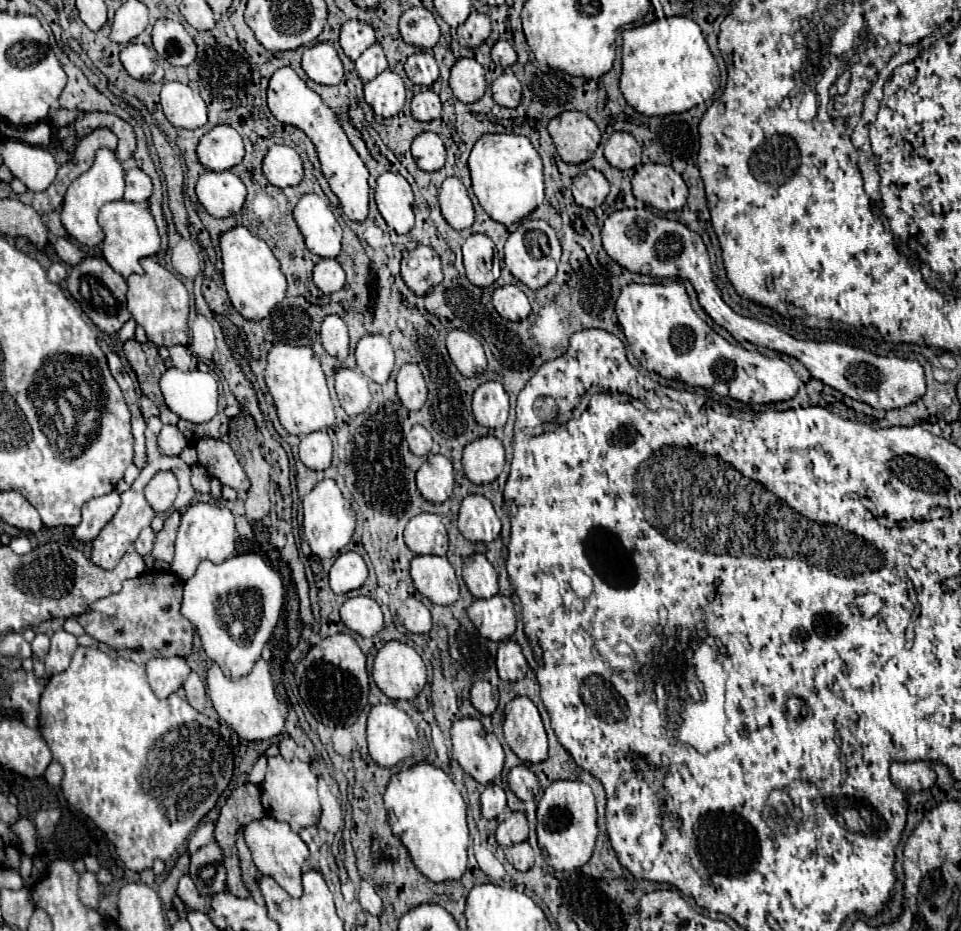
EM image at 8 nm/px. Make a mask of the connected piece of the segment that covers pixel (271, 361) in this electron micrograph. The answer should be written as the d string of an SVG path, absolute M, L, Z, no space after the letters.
M277 344L269 350L265 384L275 400L277 416L289 434L311 434L317 430L327 430L335 424L333 400L327 390L325 374L321 370L319 356L309 346L289 346Z

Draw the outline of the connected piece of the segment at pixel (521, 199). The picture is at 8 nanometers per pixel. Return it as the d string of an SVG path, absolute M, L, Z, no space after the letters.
M485 134L481 136L469 156L469 170L473 192L481 208L505 226L519 222L529 216L545 196L543 162L529 138L517 134Z

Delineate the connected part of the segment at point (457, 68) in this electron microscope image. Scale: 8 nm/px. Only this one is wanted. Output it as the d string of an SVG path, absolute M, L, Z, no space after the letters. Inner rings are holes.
M459 58L451 68L449 86L455 98L463 104L473 104L481 100L487 88L483 66L475 58Z

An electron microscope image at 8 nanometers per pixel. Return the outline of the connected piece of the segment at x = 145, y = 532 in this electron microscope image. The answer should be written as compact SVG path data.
M147 526L141 530L139 538L135 540L135 548L139 554L149 554L153 550L153 546L155 546L155 532Z

